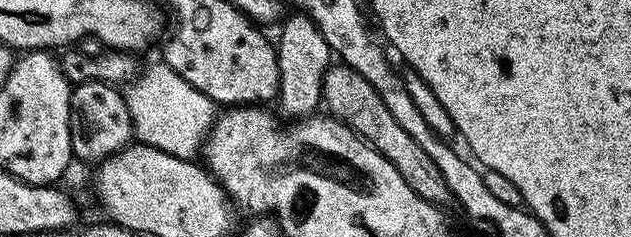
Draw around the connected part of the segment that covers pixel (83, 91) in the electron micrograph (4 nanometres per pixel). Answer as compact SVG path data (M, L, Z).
M90 80L72 89L72 154L77 160L99 161L133 142L132 118L123 94L113 84Z

